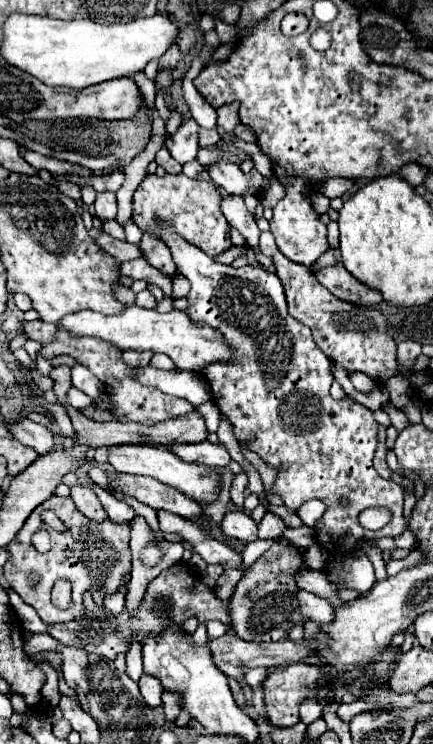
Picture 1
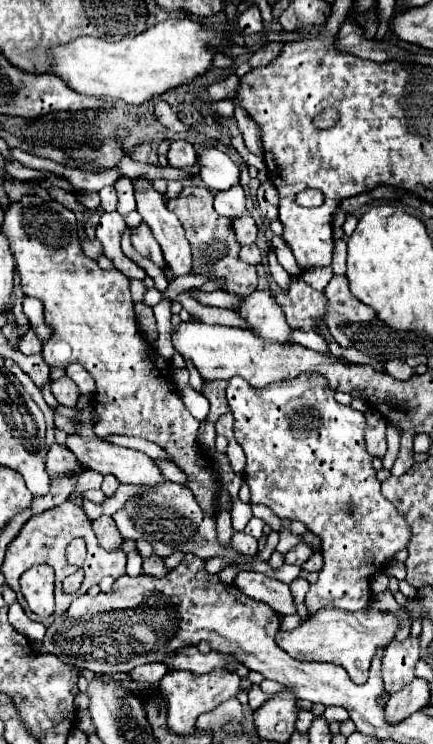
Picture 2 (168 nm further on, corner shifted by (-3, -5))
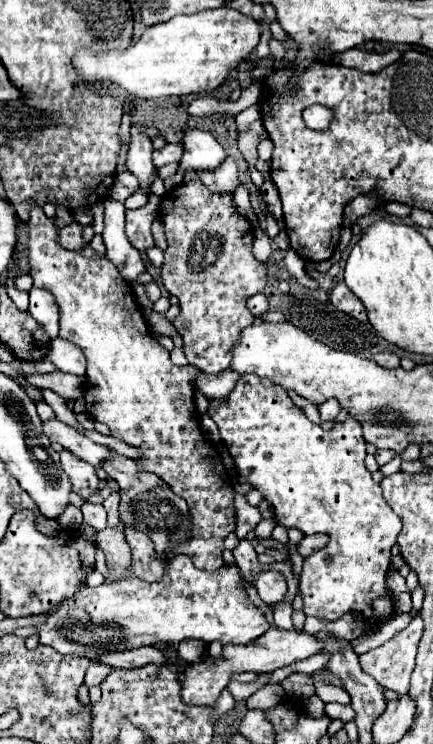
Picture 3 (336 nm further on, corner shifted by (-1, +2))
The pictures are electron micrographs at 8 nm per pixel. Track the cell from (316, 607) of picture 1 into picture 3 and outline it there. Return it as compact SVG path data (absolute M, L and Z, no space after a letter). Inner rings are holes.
M273 570L261 572L261 576L257 576L257 580L255 580L255 590L265 604L277 604L287 594L285 576L281 576L281 572L273 572Z

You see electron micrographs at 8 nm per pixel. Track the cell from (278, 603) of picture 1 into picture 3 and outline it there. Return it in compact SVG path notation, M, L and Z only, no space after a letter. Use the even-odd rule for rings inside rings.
M323 534L303 536L303 540L297 544L297 552L299 552L303 558L307 558L307 556L311 556L313 552L321 550L321 548L327 544L327 540L329 540L329 538L325 538Z

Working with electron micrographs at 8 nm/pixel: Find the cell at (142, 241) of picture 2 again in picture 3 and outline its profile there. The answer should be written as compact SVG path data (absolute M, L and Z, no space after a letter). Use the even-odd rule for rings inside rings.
M151 194L151 202L139 210L127 210L127 238L129 242L139 250L139 252L147 252L149 248L155 246L153 236L151 236L151 224L153 220L159 216L159 204L161 204L161 196Z

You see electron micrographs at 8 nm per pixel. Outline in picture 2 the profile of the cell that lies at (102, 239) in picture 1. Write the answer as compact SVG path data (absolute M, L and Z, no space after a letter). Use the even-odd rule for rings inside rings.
M83 239L83 241L81 241L81 249L83 249L83 253L85 253L87 257L91 257L91 259L97 259L97 257L103 253L101 243L99 243L97 239Z

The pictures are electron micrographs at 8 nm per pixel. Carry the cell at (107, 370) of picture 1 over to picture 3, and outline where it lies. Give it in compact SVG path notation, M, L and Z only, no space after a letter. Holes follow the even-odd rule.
M41 206L31 208L29 222L29 276L33 278L33 286L43 288L55 296L55 302L59 306L59 338L69 340L71 344L77 344L81 352L87 358L87 412L97 420L109 426L111 434L131 446L137 446L143 450L143 458L139 460L139 468L147 472L155 472L161 476L175 494L187 500L191 516L193 516L193 536L189 542L177 546L171 554L165 558L155 554L153 542L143 532L123 526L125 538L131 546L131 570L137 578L145 582L155 582L165 572L167 558L175 554L187 554L191 556L193 564L201 570L217 570L223 566L223 540L229 532L235 530L235 506L233 506L233 488L229 484L227 468L219 456L219 452L213 446L207 446L207 440L201 432L197 408L193 402L193 378L195 368L193 366L175 366L169 358L169 350L165 350L149 332L143 314L133 298L133 288L129 282L121 278L117 268L109 260L87 260L81 252L65 250L59 244L59 228L55 224L55 218L49 218Z

